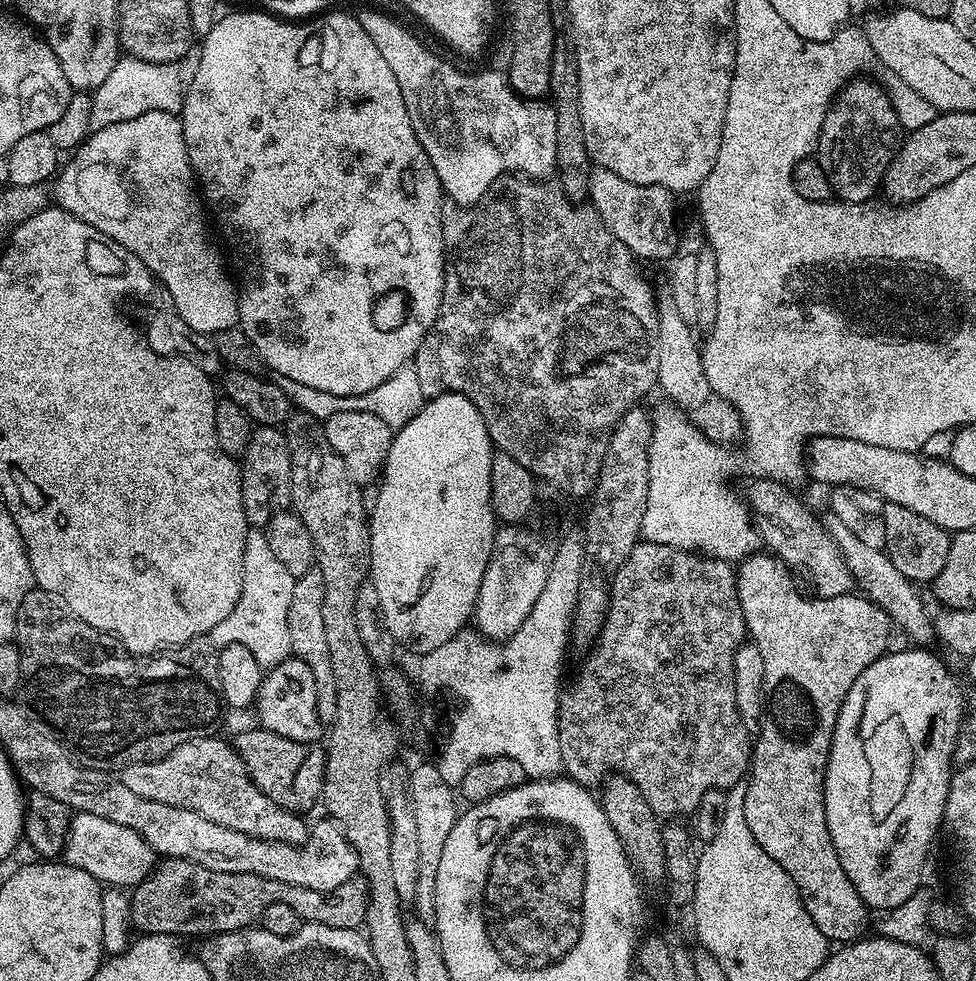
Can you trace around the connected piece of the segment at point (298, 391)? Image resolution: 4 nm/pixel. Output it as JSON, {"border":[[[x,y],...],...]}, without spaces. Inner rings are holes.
{"border":[[[411,363],[401,364],[400,369],[382,386],[374,386],[366,394],[357,396],[339,396],[338,394],[326,394],[326,390],[314,390],[314,386],[306,386],[303,382],[294,382],[294,378],[276,376],[275,384],[286,393],[288,399],[299,411],[309,412],[317,418],[327,418],[342,410],[366,410],[370,414],[378,414],[382,422],[386,422],[393,430],[401,428],[414,414],[418,414],[426,403],[426,397],[422,394],[422,386],[418,386],[418,374]]]}

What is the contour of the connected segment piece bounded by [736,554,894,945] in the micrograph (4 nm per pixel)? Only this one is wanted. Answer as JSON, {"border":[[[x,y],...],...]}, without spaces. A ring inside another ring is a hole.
{"border":[[[753,554],[744,557],[743,560],[739,561],[736,568],[736,589],[738,590],[744,621],[748,627],[748,636],[756,643],[758,650],[762,650],[762,686],[764,687],[764,695],[762,697],[764,705],[762,715],[758,721],[760,733],[757,736],[755,733],[754,736],[750,771],[746,776],[748,788],[745,787],[743,789],[746,826],[750,826],[750,836],[756,839],[758,846],[762,846],[762,850],[766,854],[770,854],[770,858],[774,858],[774,862],[778,862],[778,866],[782,866],[782,870],[786,870],[786,874],[790,874],[794,886],[798,886],[798,894],[802,898],[810,918],[814,918],[818,930],[822,930],[824,937],[829,942],[839,942],[841,945],[851,944],[852,941],[861,939],[865,935],[864,927],[868,924],[870,909],[858,894],[858,890],[854,890],[850,878],[842,870],[842,862],[838,862],[838,854],[834,850],[834,842],[830,842],[830,830],[826,826],[826,806],[824,805],[824,775],[830,758],[834,726],[838,722],[838,714],[842,710],[842,702],[846,698],[850,686],[854,686],[854,682],[858,682],[858,674],[862,674],[862,670],[866,670],[866,666],[870,666],[879,656],[883,656],[889,651],[888,639],[891,638],[892,632],[894,633],[894,625],[892,619],[886,614],[886,610],[879,608],[863,594],[855,594],[856,596],[852,596],[853,594],[822,596],[819,598],[813,598],[811,595],[808,595],[809,597],[803,596],[796,589],[795,582],[792,581],[794,576],[788,565],[782,563],[777,556],[771,554],[760,555]]]}

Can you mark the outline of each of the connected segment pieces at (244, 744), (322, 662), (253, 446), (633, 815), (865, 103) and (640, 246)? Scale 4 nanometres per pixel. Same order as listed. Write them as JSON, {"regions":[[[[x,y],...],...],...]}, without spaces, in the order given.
{"regions":[[[[253,726],[249,732],[237,731],[234,736],[234,751],[246,766],[248,776],[256,783],[262,794],[269,796],[283,808],[304,810],[321,799],[324,790],[325,753],[316,751],[311,744],[294,742],[274,734],[270,730]]],[[[313,567],[306,570],[306,574],[296,577],[294,595],[290,597],[290,646],[292,656],[306,662],[310,666],[310,674],[314,674],[316,683],[316,709],[321,725],[331,726],[338,714],[338,694],[334,686],[334,669],[330,663],[330,649],[326,642],[326,625],[322,619],[322,598],[324,597],[324,583],[322,570]]],[[[256,426],[250,434],[250,446],[239,461],[242,482],[242,506],[249,525],[264,526],[275,512],[283,512],[292,499],[292,459],[288,440],[276,426]]],[[[612,774],[599,789],[598,799],[604,807],[610,826],[614,826],[628,854],[628,860],[636,869],[637,877],[645,885],[656,884],[659,880],[661,883],[667,877],[666,850],[662,846],[662,820],[654,814],[654,810],[650,810],[650,802],[642,798],[642,790],[638,790],[638,786],[634,786],[628,776]]],[[[864,78],[849,80],[833,99],[824,116],[814,153],[833,193],[846,204],[862,204],[873,199],[871,196],[881,187],[886,170],[902,143],[898,114],[887,91],[872,80],[860,79]]],[[[596,166],[588,179],[587,199],[600,215],[608,232],[641,261],[664,262],[677,255],[676,208],[672,205],[674,196],[662,186],[642,186],[638,182],[626,182],[626,178],[618,178],[618,174]]]]}

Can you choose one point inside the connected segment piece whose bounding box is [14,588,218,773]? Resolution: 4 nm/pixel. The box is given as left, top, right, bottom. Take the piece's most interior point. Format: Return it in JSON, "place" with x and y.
{"place":[79,685]}

